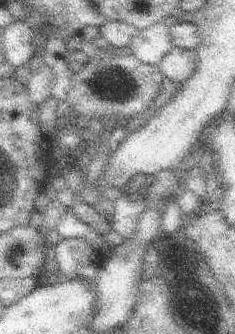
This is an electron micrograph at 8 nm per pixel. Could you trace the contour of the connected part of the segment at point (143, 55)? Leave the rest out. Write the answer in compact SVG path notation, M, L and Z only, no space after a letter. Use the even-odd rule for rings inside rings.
M157 23L151 25L143 31L139 31L139 35L131 41L129 51L131 55L135 55L135 59L147 63L147 65L161 65L163 57L175 49L175 45L171 43L171 29L165 23Z

